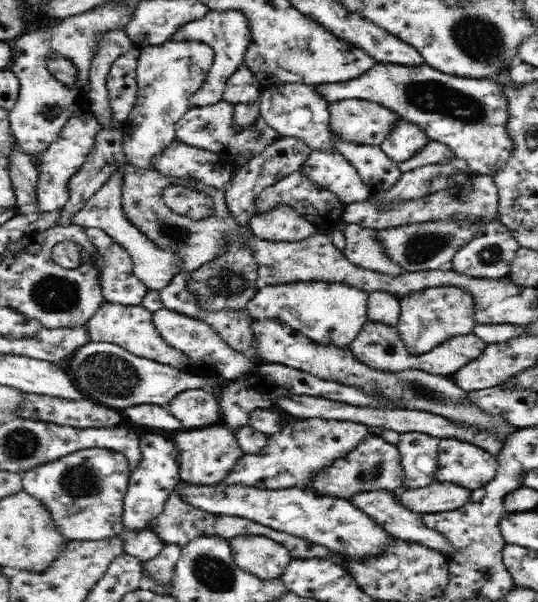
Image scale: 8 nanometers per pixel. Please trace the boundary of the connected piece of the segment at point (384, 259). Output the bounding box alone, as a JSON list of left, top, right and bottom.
[343,223,407,278]

